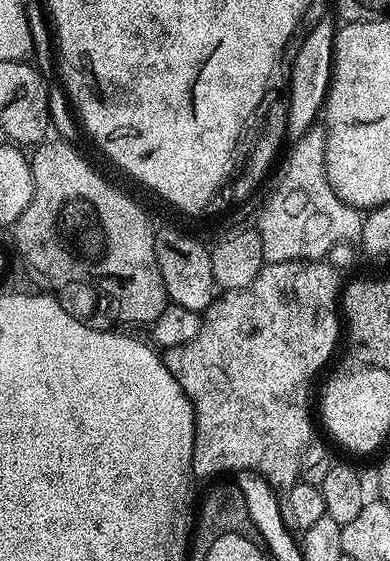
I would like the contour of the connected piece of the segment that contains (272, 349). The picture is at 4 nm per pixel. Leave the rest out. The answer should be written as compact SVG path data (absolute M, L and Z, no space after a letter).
M296 261L294 263L267 263L253 277L249 285L245 285L236 291L223 291L210 303L206 311L202 312L203 324L201 333L193 337L185 345L168 347L162 352L161 358L169 373L181 385L181 389L191 402L195 411L195 440L193 441L193 461L191 473L196 480L207 479L210 475L219 475L222 471L238 473L240 471L256 471L263 475L276 493L286 493L293 489L293 485L299 482L299 466L301 465L301 453L311 442L311 415L307 412L307 390L310 389L310 379L319 375L324 370L319 363L301 363L301 297L307 297L307 285L323 285L323 261Z

